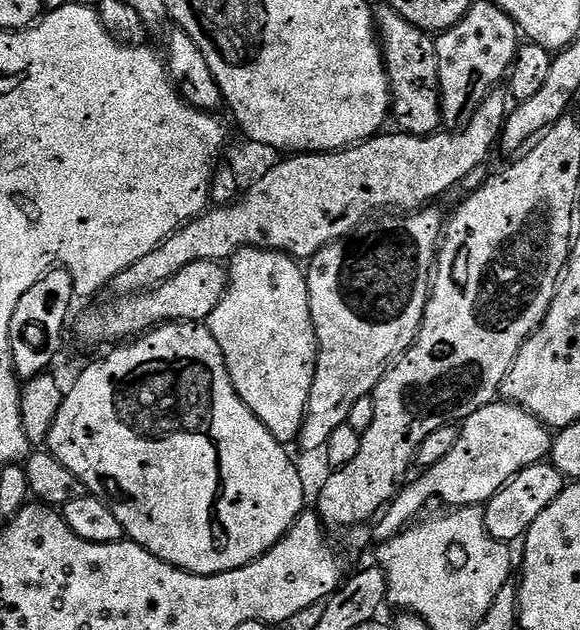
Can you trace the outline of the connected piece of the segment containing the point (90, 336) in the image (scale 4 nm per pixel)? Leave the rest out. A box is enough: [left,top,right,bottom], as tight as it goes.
[79,259,227,343]

